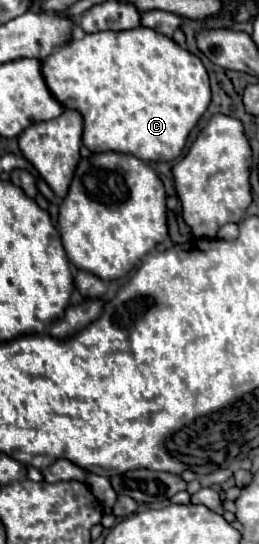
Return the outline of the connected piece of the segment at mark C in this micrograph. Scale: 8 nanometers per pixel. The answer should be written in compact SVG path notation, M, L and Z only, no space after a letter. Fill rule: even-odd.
M132 28L128 32L94 32L94 34L84 34L78 40L72 40L64 46L58 48L58 52L50 54L44 62L42 62L42 76L46 80L48 90L52 92L52 96L70 110L78 110L84 118L84 134L82 134L82 144L90 150L90 152L122 152L122 154L132 154L138 160L144 162L166 162L166 160L174 160L176 156L180 156L186 138L190 134L190 130L196 126L196 122L200 120L200 116L206 112L208 104L210 104L210 82L208 82L208 74L206 68L202 64L202 60L198 56L194 56L192 52L180 48L172 38L160 36L158 32L150 30L150 28Z

